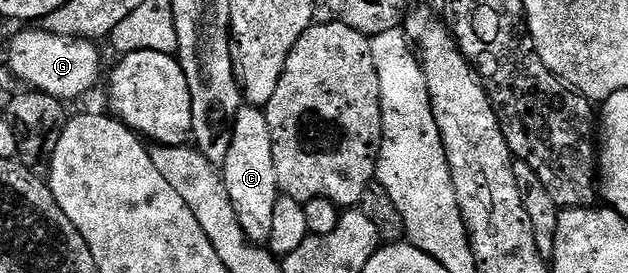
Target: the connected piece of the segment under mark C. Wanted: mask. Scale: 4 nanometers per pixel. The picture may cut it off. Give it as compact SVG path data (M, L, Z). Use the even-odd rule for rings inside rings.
M243 105L239 109L233 122L231 150L223 164L223 178L231 205L235 205L235 217L239 219L245 236L252 243L268 244L279 192L275 177L275 157L271 153L271 129L262 108Z

